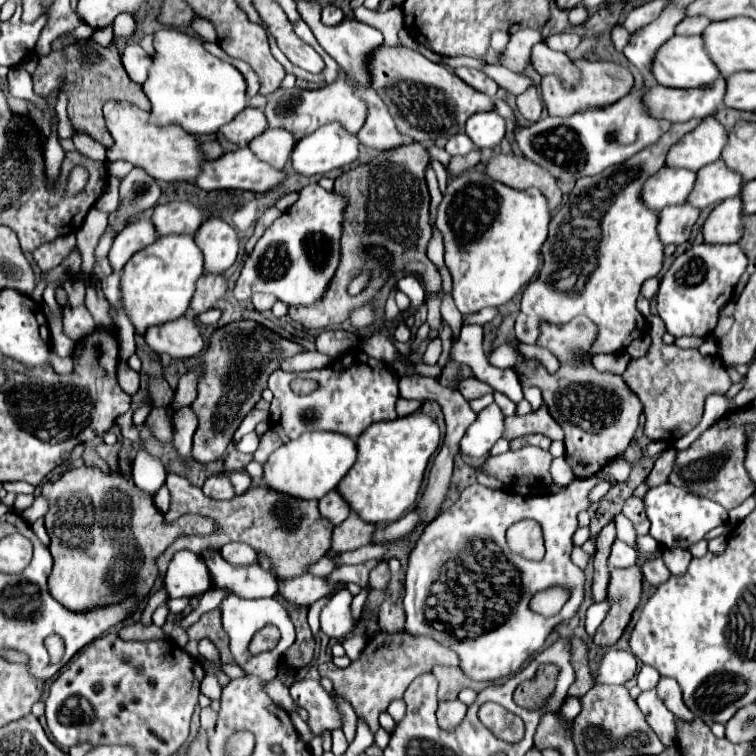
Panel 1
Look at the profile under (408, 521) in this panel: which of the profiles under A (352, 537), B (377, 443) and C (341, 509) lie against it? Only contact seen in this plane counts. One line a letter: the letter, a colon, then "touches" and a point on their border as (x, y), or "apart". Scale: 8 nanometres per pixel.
A: touches (372, 533)
B: touches (402, 515)
C: apart

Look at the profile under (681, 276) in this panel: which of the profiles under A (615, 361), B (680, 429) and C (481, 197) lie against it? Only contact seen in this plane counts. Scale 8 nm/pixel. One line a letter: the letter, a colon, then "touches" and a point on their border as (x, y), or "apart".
A: apart
B: touches (663, 322)
C: apart

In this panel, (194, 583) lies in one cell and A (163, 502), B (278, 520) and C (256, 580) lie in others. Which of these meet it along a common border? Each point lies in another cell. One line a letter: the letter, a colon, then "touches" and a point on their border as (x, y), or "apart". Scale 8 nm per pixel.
A: apart
B: touches (175, 553)
C: touches (205, 565)

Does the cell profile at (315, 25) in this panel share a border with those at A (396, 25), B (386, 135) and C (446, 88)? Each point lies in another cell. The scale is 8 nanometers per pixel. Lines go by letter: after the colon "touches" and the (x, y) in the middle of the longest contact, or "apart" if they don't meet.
A: touches (372, 26)
B: touches (362, 84)
C: touches (368, 62)

